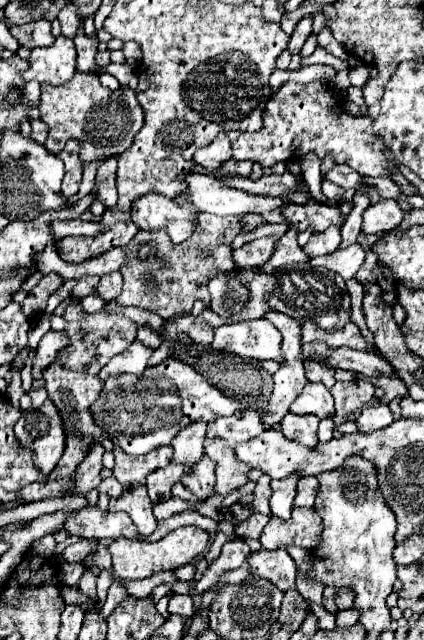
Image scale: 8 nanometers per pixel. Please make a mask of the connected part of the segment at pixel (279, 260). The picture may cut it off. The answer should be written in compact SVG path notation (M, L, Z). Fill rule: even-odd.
M291 226L289 232L279 240L277 250L275 250L275 256L271 256L271 260L263 264L263 270L265 272L273 272L273 268L285 268L285 266L309 262L307 254L297 244L297 234L299 234L299 230Z

